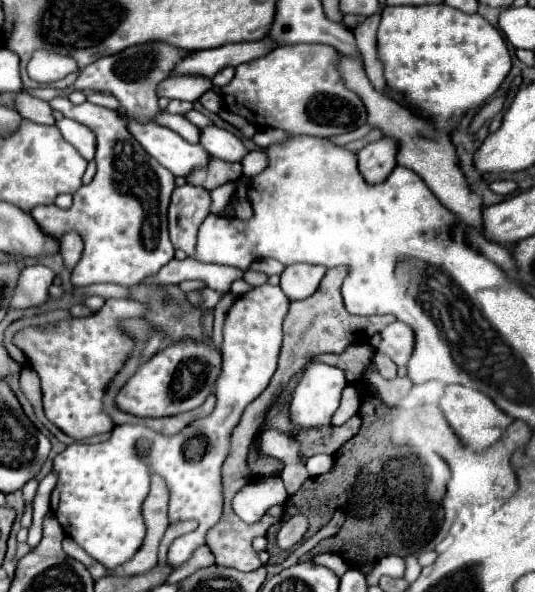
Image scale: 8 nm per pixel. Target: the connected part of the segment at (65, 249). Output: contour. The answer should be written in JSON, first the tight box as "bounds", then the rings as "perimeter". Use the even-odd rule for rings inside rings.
{"bounds":[59,232,83,270],"perimeter":[[[69,232],[69,234],[63,236],[59,254],[61,254],[63,266],[65,266],[67,270],[73,270],[73,268],[75,268],[77,260],[81,258],[81,250],[83,250],[83,242],[81,242],[81,238],[77,236],[77,232]]]}

